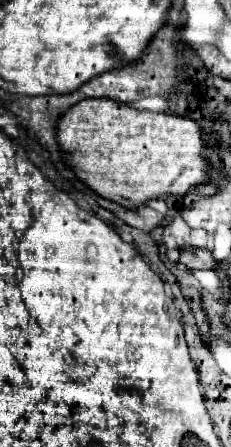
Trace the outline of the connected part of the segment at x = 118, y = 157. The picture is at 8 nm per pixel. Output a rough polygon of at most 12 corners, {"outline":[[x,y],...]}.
{"outline":[[88,98],[58,142],[130,210],[214,170],[200,122]]}

